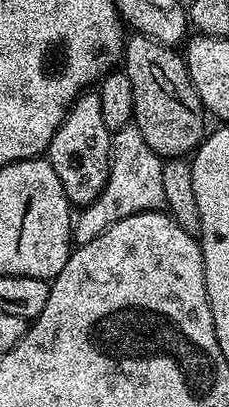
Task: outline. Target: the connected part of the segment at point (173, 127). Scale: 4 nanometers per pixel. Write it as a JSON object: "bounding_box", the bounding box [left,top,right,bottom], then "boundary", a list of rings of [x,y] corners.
{"bounding_box":[123,33,207,160],"boundary":[[[133,33],[126,38],[123,52],[123,70],[135,89],[133,123],[147,145],[166,160],[192,156],[207,134],[207,112],[201,106],[199,93],[195,93],[195,85],[191,85],[184,58],[173,51],[172,46],[158,39]]]}

